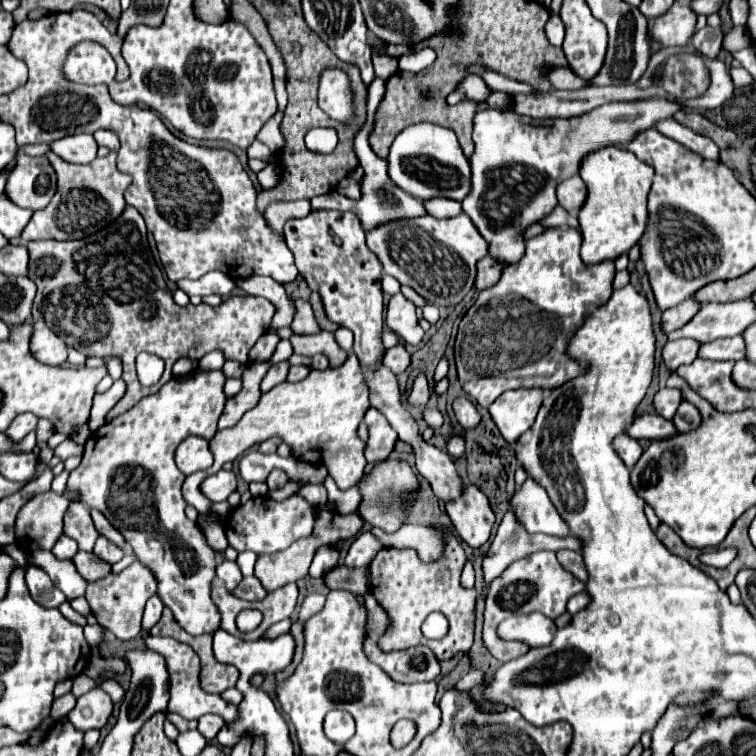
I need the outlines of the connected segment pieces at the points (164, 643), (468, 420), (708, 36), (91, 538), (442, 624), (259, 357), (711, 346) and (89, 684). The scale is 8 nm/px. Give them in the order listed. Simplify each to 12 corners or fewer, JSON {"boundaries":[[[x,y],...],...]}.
{"boundaries":[[[148,636],[146,648],[166,660],[168,712],[226,722],[236,706],[200,688],[198,654],[170,636]],[[456,398],[452,408],[464,430],[480,424],[480,412],[468,398]],[[704,26],[694,34],[698,52],[716,58],[722,46],[720,28]],[[76,502],[66,510],[64,534],[78,548],[92,552],[100,536],[86,504]],[[430,614],[422,626],[424,636],[440,638],[446,634],[442,614]],[[276,330],[258,340],[250,362],[266,362],[280,338]],[[742,336],[720,338],[700,346],[698,358],[742,360]],[[86,674],[74,678],[72,694],[78,698],[96,688],[96,682]]]}

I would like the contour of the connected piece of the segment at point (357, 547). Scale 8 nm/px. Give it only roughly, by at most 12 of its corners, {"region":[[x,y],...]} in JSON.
{"region":[[364,530],[350,546],[344,566],[362,568],[382,544]]}

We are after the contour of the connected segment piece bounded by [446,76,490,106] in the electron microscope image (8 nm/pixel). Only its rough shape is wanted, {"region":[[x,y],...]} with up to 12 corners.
{"region":[[468,76],[446,96],[446,104],[486,100],[490,88],[480,76]]}

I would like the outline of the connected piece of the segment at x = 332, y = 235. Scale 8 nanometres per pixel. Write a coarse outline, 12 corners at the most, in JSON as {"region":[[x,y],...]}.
{"region":[[358,216],[288,220],[284,240],[326,316],[354,332],[378,408],[436,498],[466,486],[422,440],[384,346],[382,264]]}

